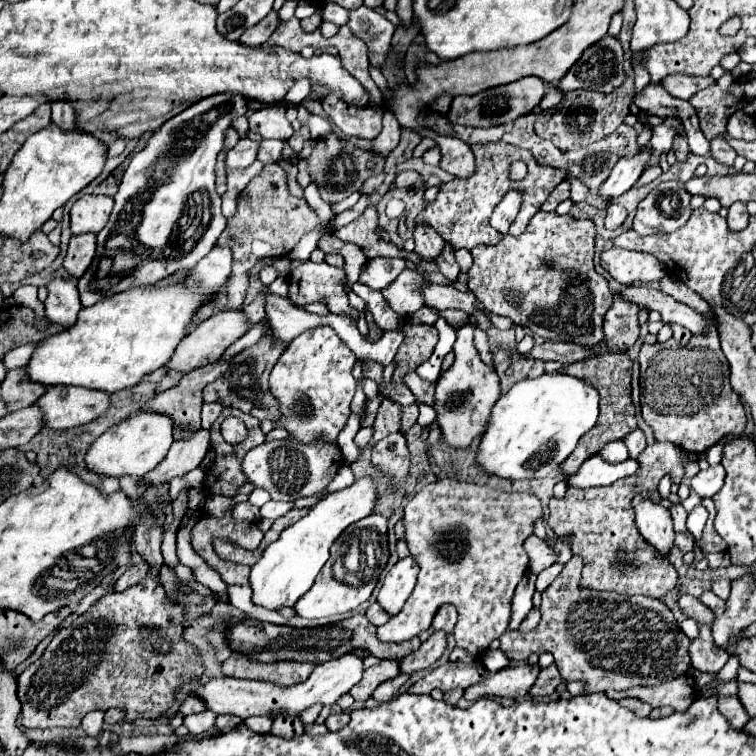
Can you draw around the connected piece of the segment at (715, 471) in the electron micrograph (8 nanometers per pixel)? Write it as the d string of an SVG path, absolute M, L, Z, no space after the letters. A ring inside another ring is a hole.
M710 466L706 470L700 470L694 478L692 478L692 488L698 492L698 496L708 498L714 496L724 482L724 468L718 466Z

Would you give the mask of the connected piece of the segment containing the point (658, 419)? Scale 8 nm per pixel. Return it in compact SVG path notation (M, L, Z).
M706 324L706 330L692 336L686 346L676 340L644 344L638 354L638 362L642 418L652 426L658 442L672 442L690 454L700 454L726 434L742 434L746 426L744 406L730 386L728 362L720 350L718 330L714 324Z

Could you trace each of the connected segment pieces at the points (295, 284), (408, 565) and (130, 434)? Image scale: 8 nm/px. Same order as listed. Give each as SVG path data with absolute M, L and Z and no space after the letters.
M308 260L290 276L290 298L298 306L322 302L330 308L330 312L342 314L352 308L342 286L344 276L344 268L328 266L324 262L314 264Z
M410 556L400 560L386 574L382 588L380 588L380 594L376 598L386 614L396 616L402 610L402 606L406 604L408 596L412 594L412 590L416 586L416 576L418 576L418 566Z
M136 412L134 416L126 418L126 422L120 422L112 428L108 428L86 452L86 470L94 474L104 474L104 476L134 476L142 478L146 472L150 472L156 464L164 460L168 454L170 444L174 442L172 438L174 422L172 418L164 414L150 414L150 412Z

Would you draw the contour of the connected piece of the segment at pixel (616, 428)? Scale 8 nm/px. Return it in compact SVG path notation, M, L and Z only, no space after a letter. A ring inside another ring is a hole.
M606 352L606 354L598 354L598 356L588 356L580 362L568 364L562 368L564 374L570 374L574 378L582 378L584 382L590 382L598 392L600 392L600 416L598 422L592 430L588 430L580 440L576 450L566 458L566 462L560 466L562 474L566 478L570 478L572 474L578 472L578 468L582 466L582 462L594 454L598 454L602 450L604 444L614 442L614 440L624 440L626 434L630 434L632 430L636 430L636 412L634 412L634 404L630 398L630 378L632 378L632 362L628 358L626 352Z

